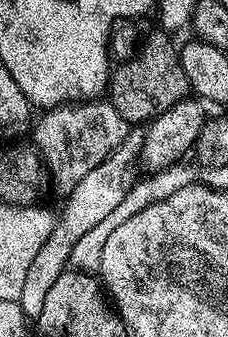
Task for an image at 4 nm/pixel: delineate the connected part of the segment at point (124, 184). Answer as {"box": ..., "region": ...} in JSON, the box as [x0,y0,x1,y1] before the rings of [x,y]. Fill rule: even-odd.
{"box":[18,130,144,321],"region":[[[129,130],[122,145],[118,145],[118,149],[114,149],[114,153],[110,153],[110,157],[102,161],[102,165],[90,169],[90,173],[86,173],[86,177],[82,177],[82,181],[78,181],[78,185],[74,185],[74,189],[67,192],[65,199],[68,200],[65,201],[64,208],[58,211],[53,235],[32,261],[30,269],[27,270],[26,281],[23,282],[22,297],[18,307],[29,321],[39,319],[46,305],[46,293],[50,293],[54,281],[58,281],[58,277],[63,275],[71,264],[74,245],[78,245],[79,239],[89,229],[94,229],[94,225],[99,225],[122,202],[122,197],[130,193],[138,178],[136,167],[138,168],[140,163],[140,150],[144,144],[144,136],[143,130]]]}

